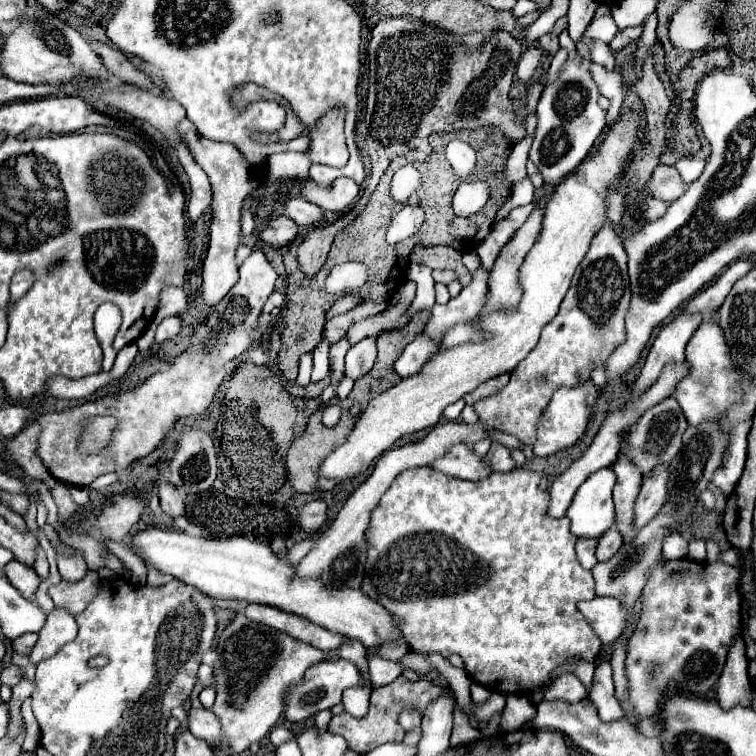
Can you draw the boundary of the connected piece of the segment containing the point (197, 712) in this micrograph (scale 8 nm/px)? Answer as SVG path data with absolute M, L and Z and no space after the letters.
M191 707L187 711L187 719L189 719L189 731L199 737L205 739L207 743L217 743L221 737L221 723L219 719L205 707Z

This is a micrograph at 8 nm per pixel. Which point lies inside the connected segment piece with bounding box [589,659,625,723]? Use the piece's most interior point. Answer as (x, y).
(603, 693)

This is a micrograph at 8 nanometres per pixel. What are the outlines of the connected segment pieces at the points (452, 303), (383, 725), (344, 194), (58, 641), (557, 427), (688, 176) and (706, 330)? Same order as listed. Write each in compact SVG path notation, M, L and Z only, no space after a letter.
M479 265L471 273L471 283L465 285L455 299L451 299L445 305L433 305L431 319L425 325L423 333L429 335L431 339L441 341L453 325L475 319L487 301L489 293L487 281L489 281L489 269Z
M397 677L389 685L373 689L373 693L371 693L371 707L369 707L369 713L365 717L355 719L349 713L333 715L333 719L331 719L331 723L328 725L328 731L335 731L337 735L343 735L349 741L349 749L359 755L369 753L375 747L379 747L383 743L389 743L389 741L391 743L401 743L403 737L405 737L405 731L403 731L403 727L397 721L399 711L403 707L407 707L407 705L421 707L421 711L423 711L433 699L437 699L437 695L441 695L441 691L443 689L439 685L435 685L435 683L431 683L429 679L419 679L419 681L411 683L405 677Z
M339 177L331 185L319 185L311 179L307 179L301 185L301 195L309 203L315 203L325 211L335 211L335 213L347 211L353 199L357 197L357 193L359 193L359 185L347 177Z
M55 609L47 615L45 627L39 631L39 641L35 643L29 659L37 665L43 659L53 657L65 643L77 637L77 623L75 617L65 609Z
M593 381L575 385L575 387L559 387L559 389L555 389L551 401L547 403L547 407L543 409L543 413L539 417L533 453L537 457L547 457L547 455L553 455L553 453L557 453L561 449L571 447L577 439L581 439L581 435L585 433L587 421L591 417L595 399L597 399L597 387L593 385Z
M684 157L676 162L675 168L685 183L695 181L704 171L706 162L693 157Z
M713 319L701 323L693 339L687 345L687 361L691 363L691 375L685 377L675 391L689 425L697 425L719 417L729 405L741 401L741 377L733 371L733 361L729 359L729 349L725 347L725 337Z

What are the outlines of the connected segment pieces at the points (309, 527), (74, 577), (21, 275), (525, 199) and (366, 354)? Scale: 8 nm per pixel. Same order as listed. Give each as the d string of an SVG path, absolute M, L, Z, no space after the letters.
M311 501L303 505L303 509L299 511L297 525L307 533L319 531L325 523L327 523L327 503L323 501Z
M73 549L73 553L63 553L57 551L57 565L59 565L59 573L65 581L79 581L85 577L85 573L89 571L85 559L83 559L83 551L81 549Z
M17 271L11 281L11 301L21 299L31 289L33 281L35 281L35 275L31 271Z
M525 177L525 179L521 179L521 183L517 183L517 185L513 187L513 193L511 193L511 197L507 199L507 203L499 208L495 223L505 219L517 205L527 205L531 199L533 199L533 183L531 183L529 177Z
M367 337L367 339L359 341L347 353L345 375L353 377L353 379L359 379L367 371L371 371L375 359L377 359L377 355L375 355L375 337Z

